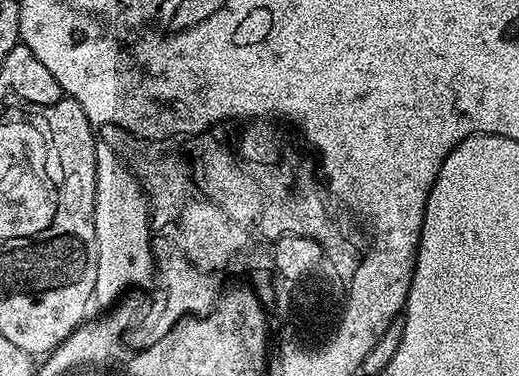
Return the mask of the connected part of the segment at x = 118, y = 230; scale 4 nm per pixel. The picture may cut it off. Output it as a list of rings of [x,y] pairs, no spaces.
[[[103,143],[95,145],[97,162],[97,186],[95,187],[95,233],[97,234],[97,282],[91,295],[91,304],[99,310],[112,307],[130,289],[131,276],[127,273],[127,264],[119,260],[119,252],[127,252],[131,242],[138,241],[145,231],[143,204],[137,198],[134,182],[129,182],[128,171],[121,167],[119,155],[115,149]]]

